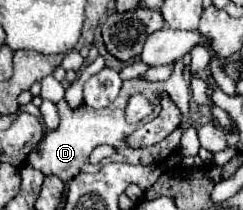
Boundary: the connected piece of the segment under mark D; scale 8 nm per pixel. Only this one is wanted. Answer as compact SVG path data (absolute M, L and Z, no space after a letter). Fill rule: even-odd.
M179 60L177 64L173 64L173 74L171 74L169 80L165 80L165 82L145 82L145 80L141 80L141 78L125 80L125 82L123 82L123 88L121 88L121 92L119 92L119 96L117 96L117 100L115 100L111 106L103 108L103 110L93 110L93 108L85 106L85 104L81 104L79 108L71 110L65 100L57 102L59 116L61 116L61 124L59 124L57 130L49 132L47 138L45 138L43 142L39 142L39 146L27 156L27 164L33 166L33 168L37 168L37 170L41 170L45 176L55 174L55 176L59 176L63 182L73 180L73 178L75 178L77 174L81 174L81 172L97 172L103 164L109 162L145 164L145 166L147 166L147 164L161 164L171 152L177 150L179 138L181 138L181 134L183 134L183 124L179 125L179 128L177 128L175 132L171 132L165 140L161 140L159 144L153 144L153 146L149 146L149 148L131 148L131 146L127 146L125 138L127 138L127 134L131 134L133 130L137 130L137 128L146 123L146 121L153 119L153 115L158 114L160 102L159 98L157 98L157 94L163 92L163 90L169 92L171 100L173 100L182 113L182 121L187 122L189 118L189 98L191 98L191 90L189 82L184 76L184 72L183 60ZM137 92L139 92L141 96L149 98L153 111L151 115L141 120L141 122L129 124L127 118L125 118L125 106L127 106L129 98L131 98L133 94L137 94ZM101 144L111 144L111 146L115 146L115 148L117 148L117 154L105 158L105 160L99 162L99 164L91 164L91 162L89 162L89 156L91 156L91 152L93 152L97 146L101 146Z

